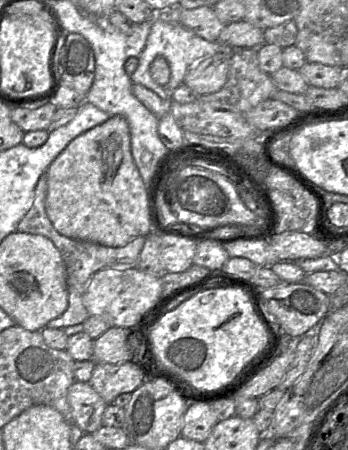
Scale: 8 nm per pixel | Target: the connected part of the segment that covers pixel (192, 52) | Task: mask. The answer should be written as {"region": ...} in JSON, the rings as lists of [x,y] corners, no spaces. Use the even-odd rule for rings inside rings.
{"region":[[[155,17],[152,21],[152,26],[146,41],[146,45],[138,57],[138,67],[130,78],[133,84],[142,85],[154,92],[161,99],[171,101],[171,94],[179,85],[183,83],[188,70],[196,62],[206,56],[212,56],[221,52],[233,52],[235,49],[236,48],[227,48],[218,42],[207,41],[179,24],[170,24]],[[157,56],[164,57],[167,60],[170,68],[169,82],[163,87],[152,79],[149,71],[150,64]]]}

